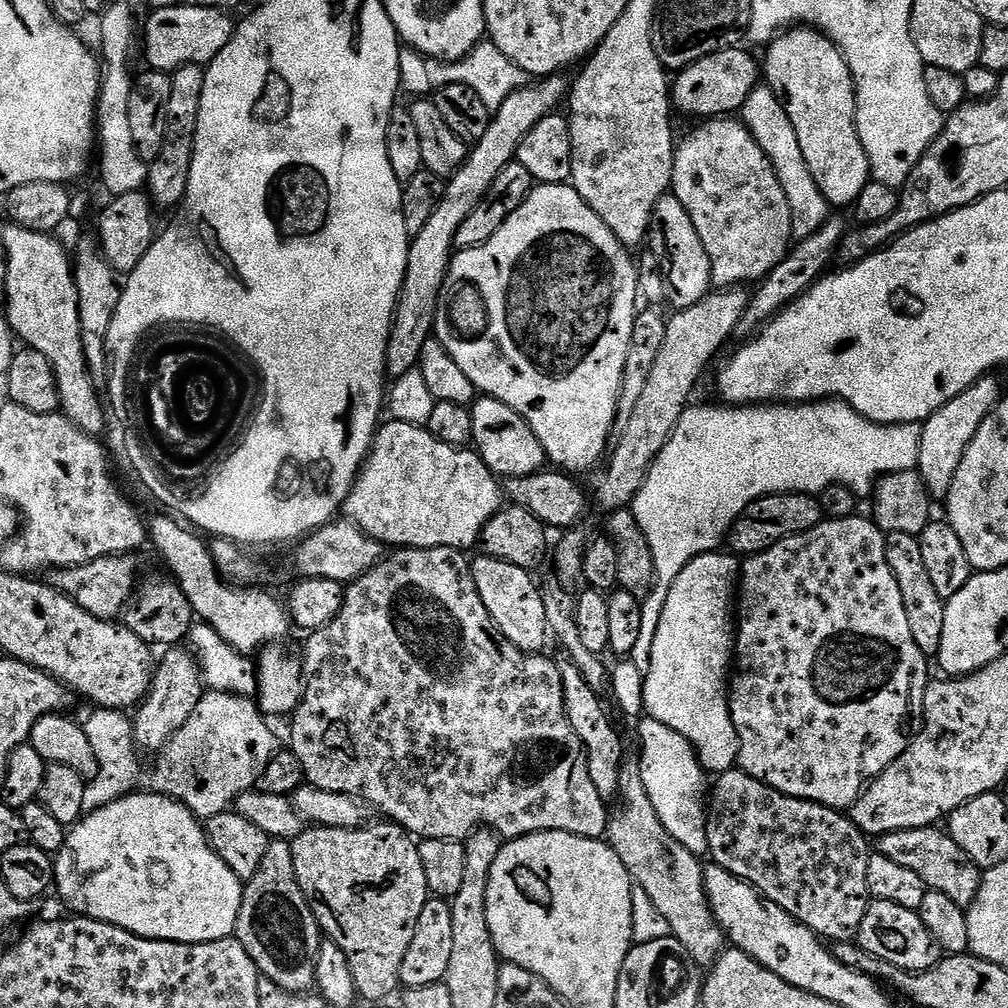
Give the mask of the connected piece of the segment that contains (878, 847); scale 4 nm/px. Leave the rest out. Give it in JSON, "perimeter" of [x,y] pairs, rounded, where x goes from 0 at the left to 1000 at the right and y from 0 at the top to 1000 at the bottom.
{"perimeter":[[[932,820],[881,825],[868,834],[867,841],[872,848],[883,851],[883,855],[891,855],[891,859],[907,863],[907,867],[915,871],[922,883],[938,887],[938,891],[950,895],[950,899],[957,903],[963,899],[970,887],[974,863],[958,848],[954,839],[950,839],[950,835],[946,835],[939,824]]]}

